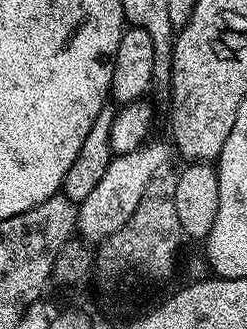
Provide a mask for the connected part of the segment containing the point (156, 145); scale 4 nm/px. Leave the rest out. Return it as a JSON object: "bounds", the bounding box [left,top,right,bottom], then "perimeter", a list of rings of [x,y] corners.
{"bounds":[76,140,171,244],"perimeter":[[[149,140],[135,152],[114,156],[107,164],[107,170],[103,172],[99,182],[95,184],[95,188],[91,188],[91,192],[77,206],[76,233],[89,244],[100,243],[115,233],[139,206],[145,185],[153,179],[153,175],[168,167],[165,165],[169,162],[169,150],[171,154],[168,141],[165,143]]]}

